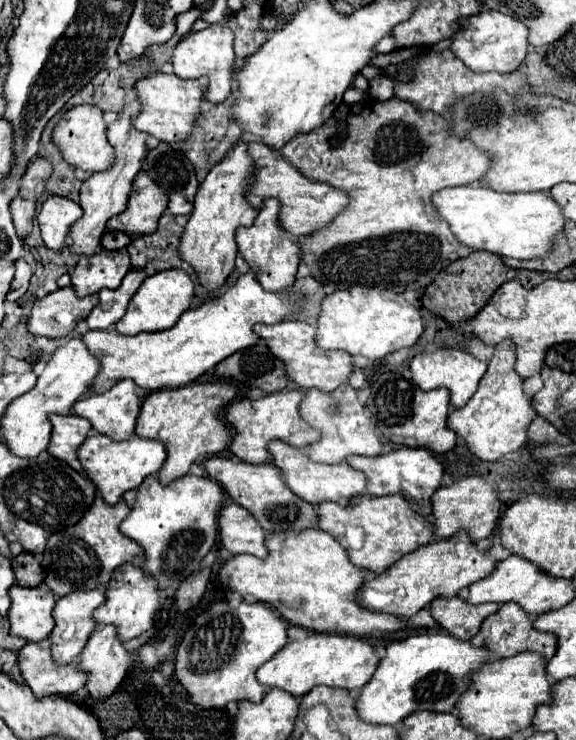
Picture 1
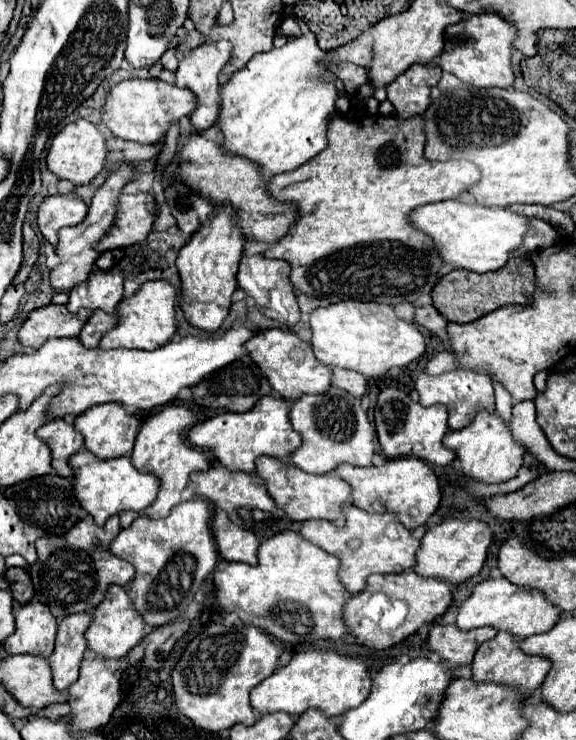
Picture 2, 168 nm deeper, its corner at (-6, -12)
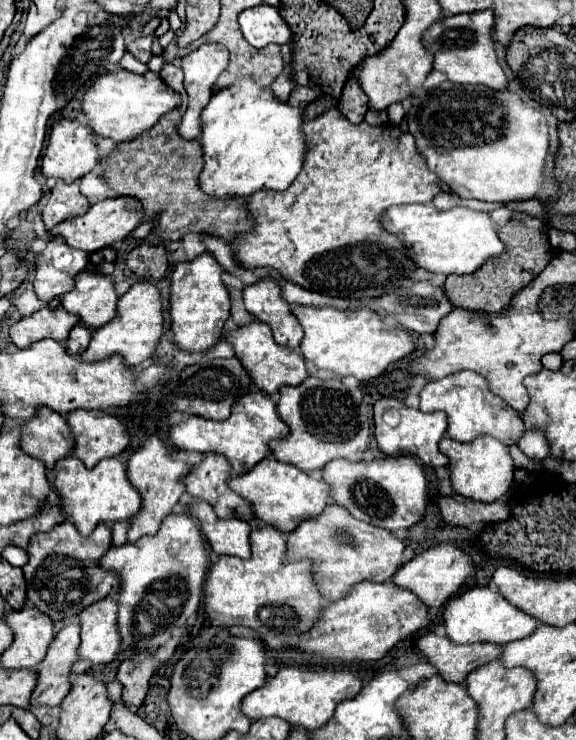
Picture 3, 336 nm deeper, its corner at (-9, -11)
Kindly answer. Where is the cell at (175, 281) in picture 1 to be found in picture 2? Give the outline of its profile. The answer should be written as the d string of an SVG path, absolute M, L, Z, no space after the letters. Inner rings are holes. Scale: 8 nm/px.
M151 280L141 284L141 288L129 296L123 298L117 304L115 316L117 316L117 326L109 330L101 342L101 350L111 350L111 348L139 348L139 350L155 350L165 346L173 336L175 336L175 302L177 302L177 292L175 288L165 282L165 280Z

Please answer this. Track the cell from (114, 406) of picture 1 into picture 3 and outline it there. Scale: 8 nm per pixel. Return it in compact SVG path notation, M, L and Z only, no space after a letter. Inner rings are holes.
M72 411L66 421L74 433L76 447L72 455L92 469L100 459L120 455L128 443L128 427L118 417L104 411Z

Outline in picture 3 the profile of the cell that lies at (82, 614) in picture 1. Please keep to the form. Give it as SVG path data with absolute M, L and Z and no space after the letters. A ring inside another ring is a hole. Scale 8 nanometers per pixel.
M66 625L56 639L50 643L50 649L44 661L36 667L38 685L32 693L32 707L38 705L60 705L68 695L70 687L70 671L78 661L80 647L80 625Z

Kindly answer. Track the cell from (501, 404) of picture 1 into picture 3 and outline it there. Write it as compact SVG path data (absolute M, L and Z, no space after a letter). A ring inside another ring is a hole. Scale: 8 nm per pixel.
M480 435L470 443L460 443L450 437L444 437L440 441L440 451L450 459L450 481L454 491L474 501L492 503L500 499L514 479L516 467L508 447L504 443L498 443L498 439L492 439L490 435Z

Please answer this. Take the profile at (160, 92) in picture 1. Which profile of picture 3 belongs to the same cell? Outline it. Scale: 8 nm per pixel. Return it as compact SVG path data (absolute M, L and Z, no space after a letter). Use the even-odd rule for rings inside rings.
M112 71L98 77L92 89L84 95L82 111L90 119L90 127L96 135L110 137L114 141L136 139L142 131L148 131L158 123L158 119L180 105L180 93L170 89L156 73L136 75L130 71Z

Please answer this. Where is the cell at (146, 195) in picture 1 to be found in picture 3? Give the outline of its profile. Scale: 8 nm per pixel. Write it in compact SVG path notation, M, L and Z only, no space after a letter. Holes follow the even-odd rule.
M116 197L116 199L104 199L96 205L90 205L88 213L84 213L82 217L72 217L72 219L66 219L64 223L56 225L50 235L64 235L66 243L70 247L76 247L76 249L84 249L88 253L94 253L98 249L104 249L104 247L110 247L110 245L118 245L122 243L126 237L132 235L132 231L142 223L142 217L144 217L144 207L140 203L140 199L136 197Z

